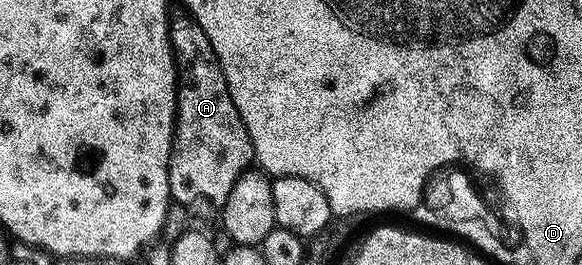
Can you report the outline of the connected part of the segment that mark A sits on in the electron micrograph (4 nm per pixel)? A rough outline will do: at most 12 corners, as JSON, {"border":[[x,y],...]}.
{"border":[[173,18],[176,135],[170,199],[223,212],[253,166],[222,65]]}

